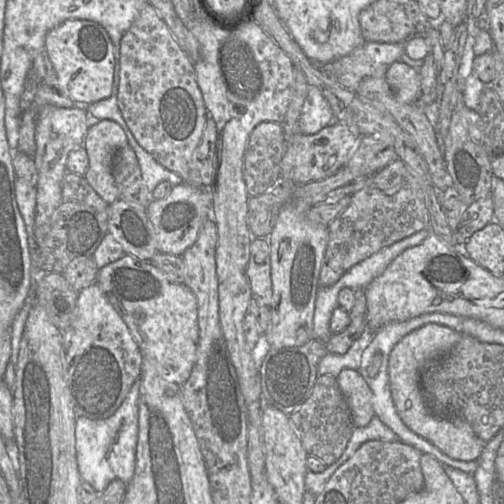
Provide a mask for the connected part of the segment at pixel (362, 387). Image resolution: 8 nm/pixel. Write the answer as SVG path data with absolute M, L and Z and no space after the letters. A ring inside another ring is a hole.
M343 369L336 380L349 405L354 428L368 425L375 413L372 391L362 374L357 370Z

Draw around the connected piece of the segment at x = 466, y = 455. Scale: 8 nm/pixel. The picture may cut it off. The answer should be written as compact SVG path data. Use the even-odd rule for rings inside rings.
M429 323L404 336L389 355L389 386L394 406L410 430L455 460L477 461L486 442L475 434L465 420L439 415L422 389L423 373L441 361L457 344L461 335L452 328Z

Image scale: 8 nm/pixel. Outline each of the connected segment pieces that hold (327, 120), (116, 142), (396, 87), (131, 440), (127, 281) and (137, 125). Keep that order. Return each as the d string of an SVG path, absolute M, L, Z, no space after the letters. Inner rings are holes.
M308 86L301 114L298 121L298 132L315 134L322 128L338 123L327 100L320 90Z
M110 120L92 121L83 141L89 166L84 175L89 185L108 204L118 199L118 190L112 174L115 153L127 144L121 126Z
M395 62L388 67L384 77L399 102L415 103L420 97L421 78L418 69Z
M140 379L132 386L125 400L113 416L105 420L77 417L75 440L78 470L83 482L90 484L98 493L103 492L115 479L128 484L133 478L138 441L138 398Z
M131 255L98 269L96 284L127 325L144 357L149 358L166 381L182 386L193 369L199 341L197 300L192 291L185 284L172 282L150 261Z
M149 2L121 39L116 97L124 121L139 145L163 167L179 175L184 183L201 182L198 171L190 169L190 163L202 137L208 112L196 81L193 61L180 47L158 11Z

